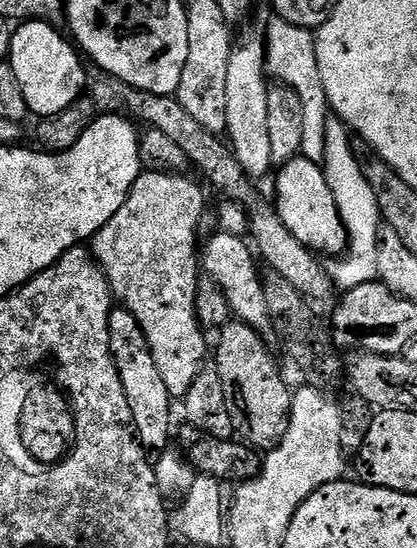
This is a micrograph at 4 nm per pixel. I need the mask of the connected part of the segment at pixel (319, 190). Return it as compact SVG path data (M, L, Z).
M299 154L287 164L281 165L277 172L278 181L274 184L274 192L278 195L276 207L284 226L288 226L288 230L292 230L292 234L296 234L296 238L300 238L303 246L311 252L327 252L330 258L341 257L348 247L346 227L340 218L336 198L332 198L323 165Z

